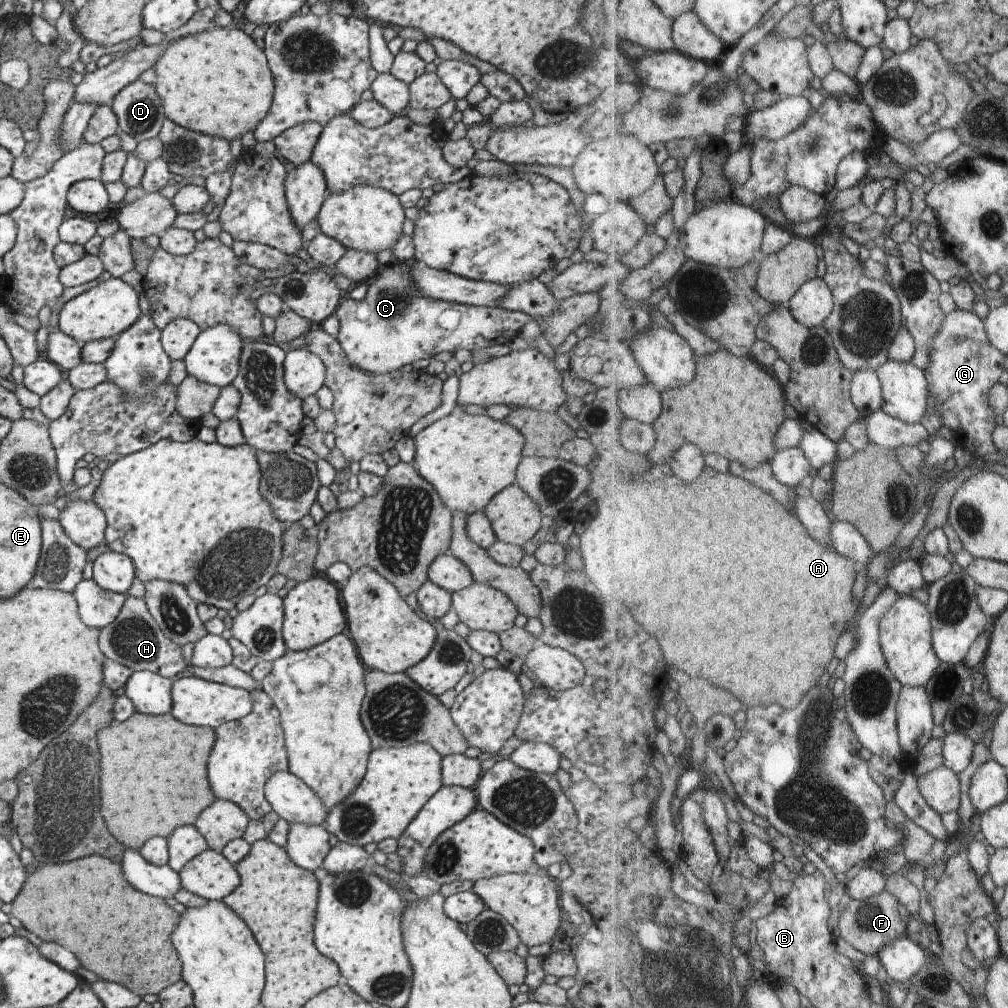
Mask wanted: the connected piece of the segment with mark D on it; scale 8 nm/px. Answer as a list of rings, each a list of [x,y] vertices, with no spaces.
[[[142,79],[127,84],[110,103],[116,115],[119,131],[134,136],[138,142],[159,136],[167,118],[154,84]]]

